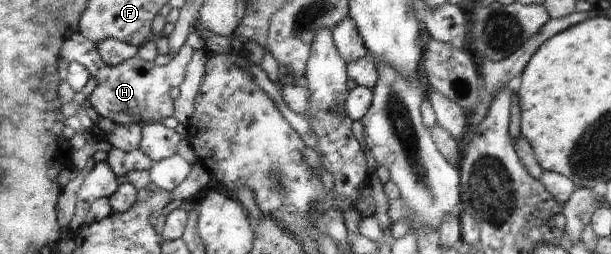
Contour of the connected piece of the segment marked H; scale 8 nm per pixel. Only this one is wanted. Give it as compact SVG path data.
M70 32L63 44L61 58L70 65L73 62L86 65L97 79L97 89L90 96L90 101L97 108L101 118L108 118L117 125L127 126L130 122L162 122L174 114L171 88L178 86L180 78L186 74L187 66L194 50L185 44L167 66L157 66L154 62L143 61L138 56L129 58L125 63L112 66L102 62L97 53L97 43L86 38L81 32Z

